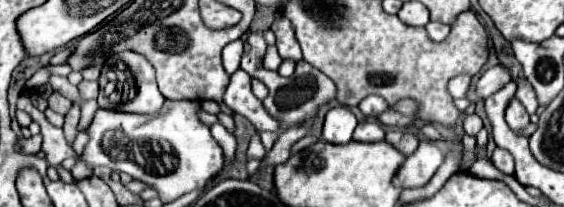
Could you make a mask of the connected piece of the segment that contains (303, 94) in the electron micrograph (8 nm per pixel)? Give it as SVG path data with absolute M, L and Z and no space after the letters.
M259 28L255 32L249 34L249 44L251 44L251 52L245 52L243 54L243 60L241 60L241 68L249 74L253 74L257 80L261 80L267 88L269 88L269 96L263 100L263 106L265 110L269 112L269 116L273 116L277 122L279 122L279 132L263 132L261 134L261 142L265 146L265 150L269 152L275 144L275 140L279 138L279 134L283 134L285 130L293 128L293 126L299 126L299 122L305 122L307 118L315 116L317 110L329 102L335 100L335 94L337 94L337 88L335 88L335 82L331 78L327 78L327 74L323 74L321 70L317 70L315 66L311 66L309 62L305 60L299 60L297 62L297 68L295 68L295 76L291 78L283 78L279 76L277 72L269 72L265 70L263 66L259 66L259 60L263 58L265 54L265 38L263 34L267 32L267 28Z

